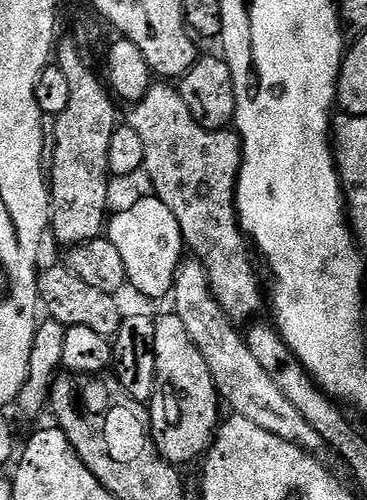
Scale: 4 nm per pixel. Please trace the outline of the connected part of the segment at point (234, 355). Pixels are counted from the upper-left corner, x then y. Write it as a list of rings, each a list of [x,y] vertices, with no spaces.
[[[196,257],[184,258],[179,264],[179,272],[175,275],[173,288],[173,300],[175,299],[174,314],[185,321],[185,329],[189,329],[189,337],[209,365],[209,373],[215,382],[215,388],[219,390],[220,400],[225,401],[232,408],[234,414],[253,421],[253,425],[261,425],[269,433],[281,437],[290,443],[296,443],[306,451],[319,453],[324,450],[325,444],[321,433],[305,421],[300,410],[296,408],[277,389],[273,377],[265,373],[265,368],[249,353],[249,345],[242,330],[238,331],[236,320],[225,313],[217,297],[213,293],[207,269],[202,260]]]

